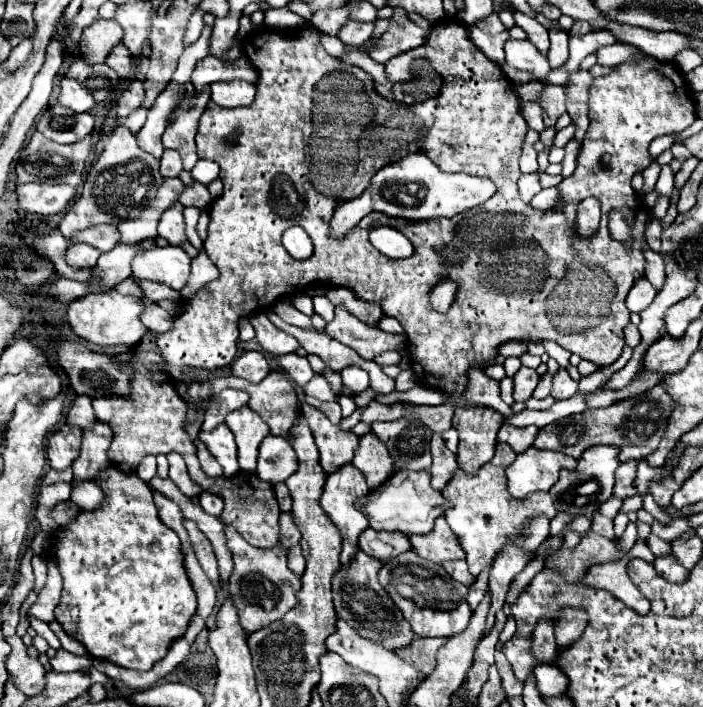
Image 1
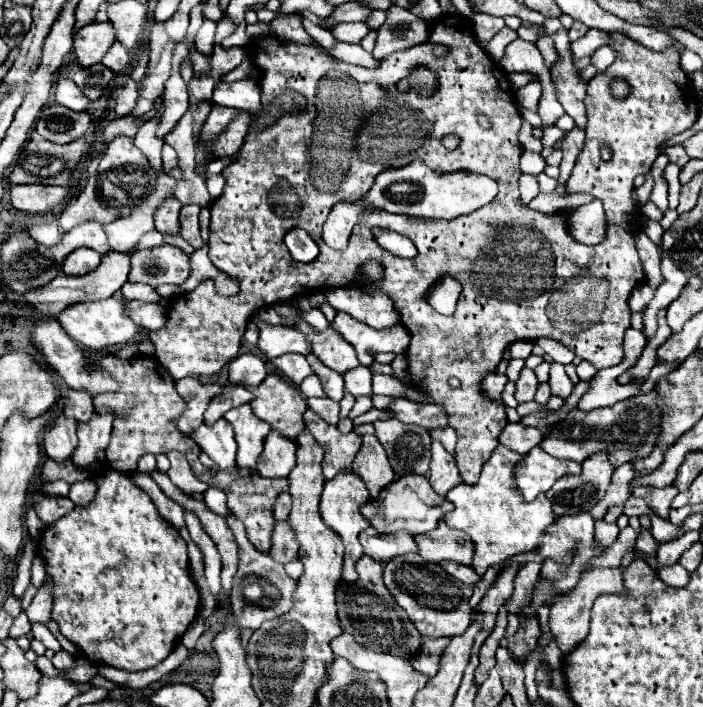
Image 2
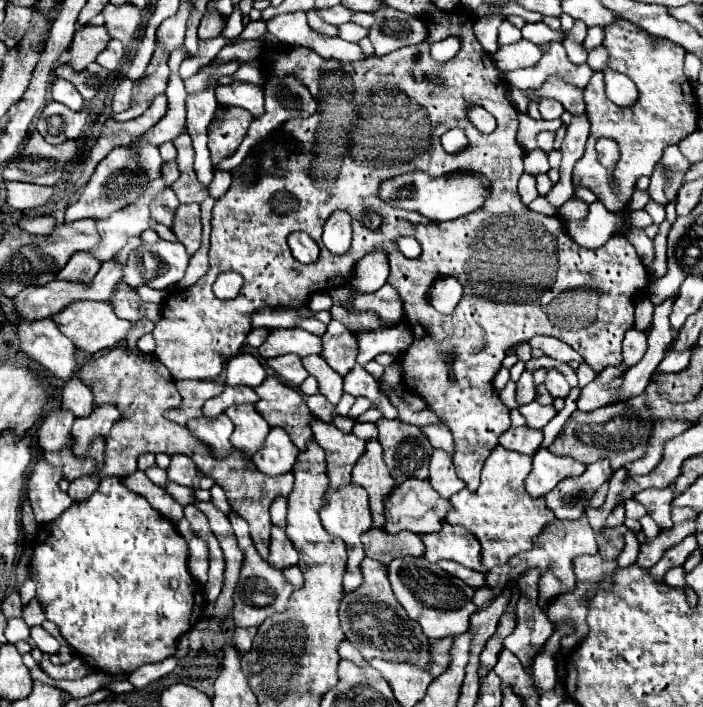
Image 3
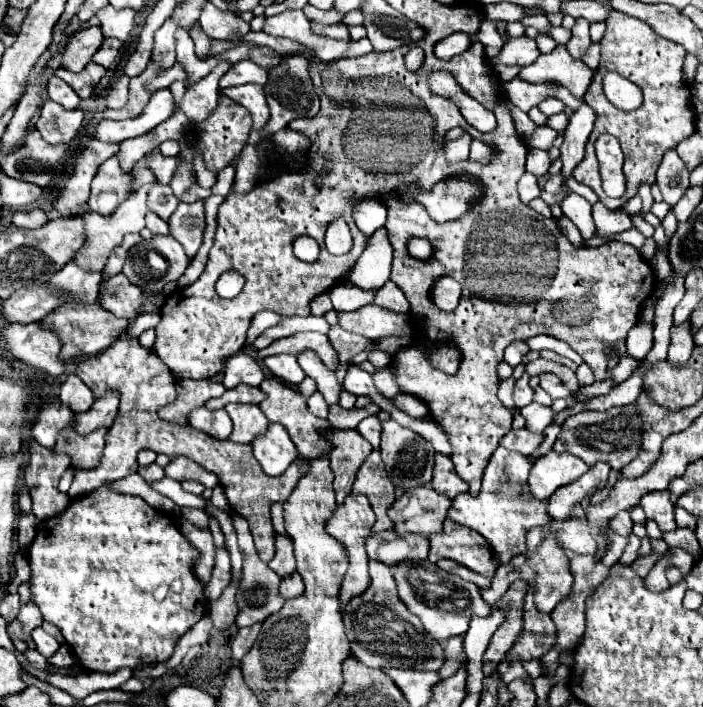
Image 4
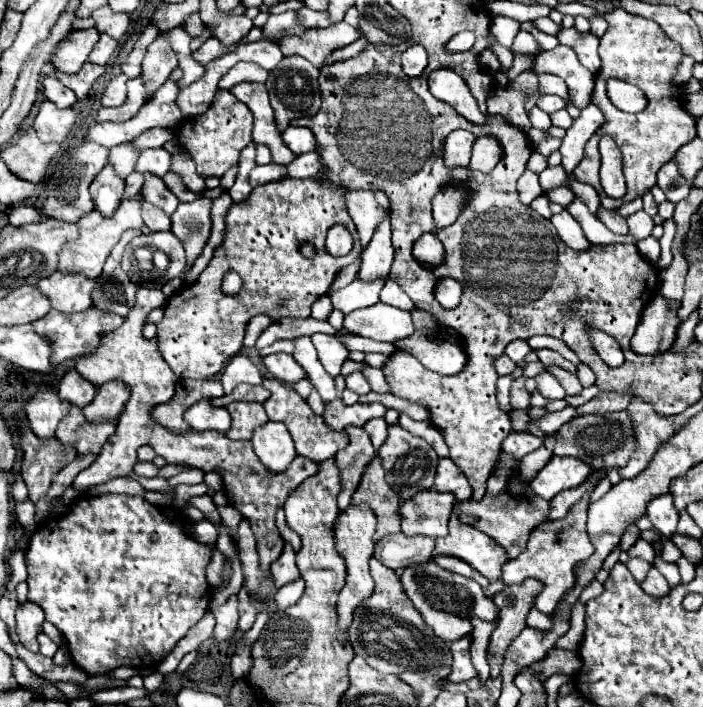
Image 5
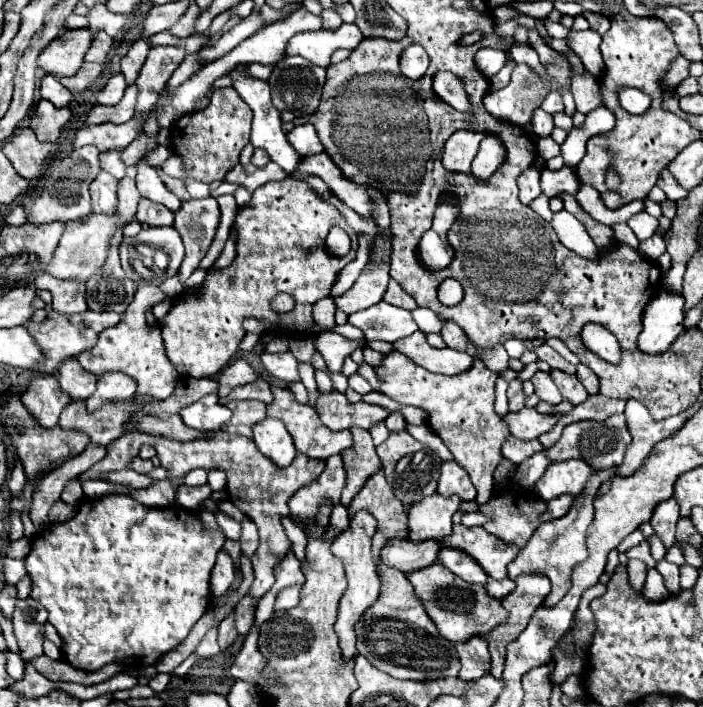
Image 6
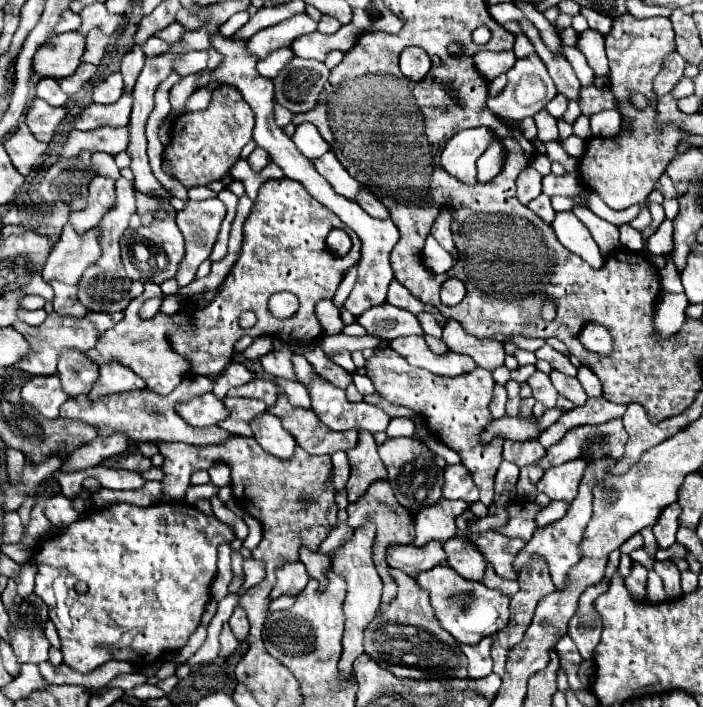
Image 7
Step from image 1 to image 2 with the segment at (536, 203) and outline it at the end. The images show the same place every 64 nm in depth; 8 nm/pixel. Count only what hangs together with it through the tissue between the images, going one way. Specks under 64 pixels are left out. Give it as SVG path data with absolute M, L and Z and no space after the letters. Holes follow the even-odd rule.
M555 192L540 193L528 204L528 207L544 214L554 214L565 208L576 209L590 200L594 200L590 194L570 194L559 197Z

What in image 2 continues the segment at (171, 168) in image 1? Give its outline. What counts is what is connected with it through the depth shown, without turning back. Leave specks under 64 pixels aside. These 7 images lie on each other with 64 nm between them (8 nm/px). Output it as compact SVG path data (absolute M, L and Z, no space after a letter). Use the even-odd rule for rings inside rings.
M164 144L164 148L162 148L162 162L164 162L164 172L168 172L174 166L178 166L176 150L172 146L168 146L168 144Z

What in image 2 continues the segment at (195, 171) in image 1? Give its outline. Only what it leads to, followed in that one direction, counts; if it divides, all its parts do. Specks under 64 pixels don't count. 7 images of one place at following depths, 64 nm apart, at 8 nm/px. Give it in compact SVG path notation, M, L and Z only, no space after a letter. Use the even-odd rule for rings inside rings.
M223 157L213 159L210 164L206 165L206 178L212 175L220 174L222 170L233 161L233 157Z

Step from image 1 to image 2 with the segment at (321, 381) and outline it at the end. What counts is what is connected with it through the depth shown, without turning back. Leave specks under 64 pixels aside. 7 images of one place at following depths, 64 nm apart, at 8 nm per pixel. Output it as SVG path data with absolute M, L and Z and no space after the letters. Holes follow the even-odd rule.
M310 374L310 376L300 384L300 390L302 390L302 394L304 394L306 398L312 398L312 396L322 398L322 396L324 396L322 384L320 384L320 380L318 380L316 374Z

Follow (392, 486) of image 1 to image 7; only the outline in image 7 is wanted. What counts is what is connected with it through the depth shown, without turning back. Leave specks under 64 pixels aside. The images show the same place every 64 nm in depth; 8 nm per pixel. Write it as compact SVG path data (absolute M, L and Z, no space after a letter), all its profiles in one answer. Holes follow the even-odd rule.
M440 500L440 504L422 508L416 518L416 546L424 546L430 540L446 542L456 536L456 518L464 514L470 506L464 500Z

